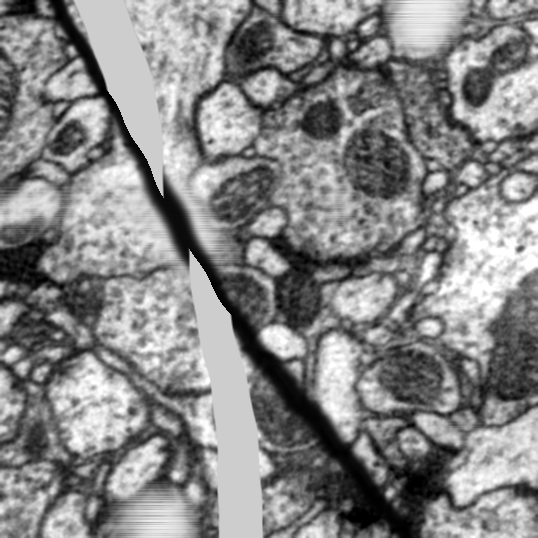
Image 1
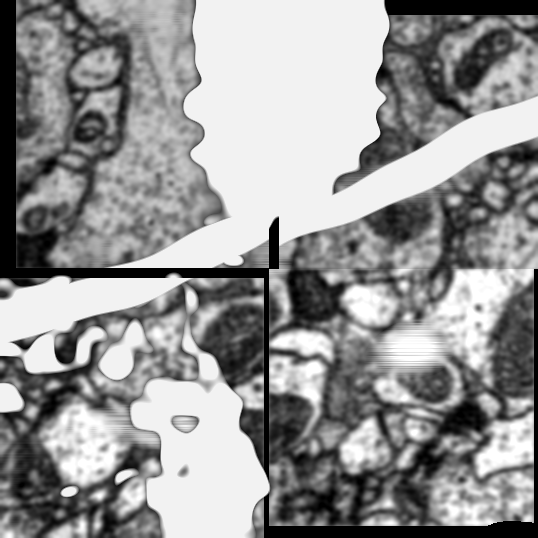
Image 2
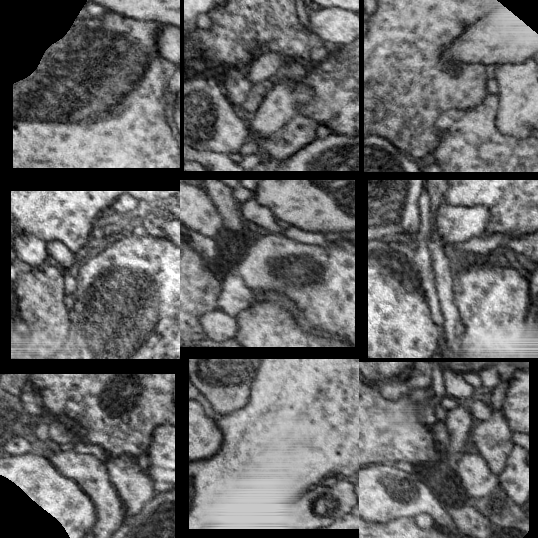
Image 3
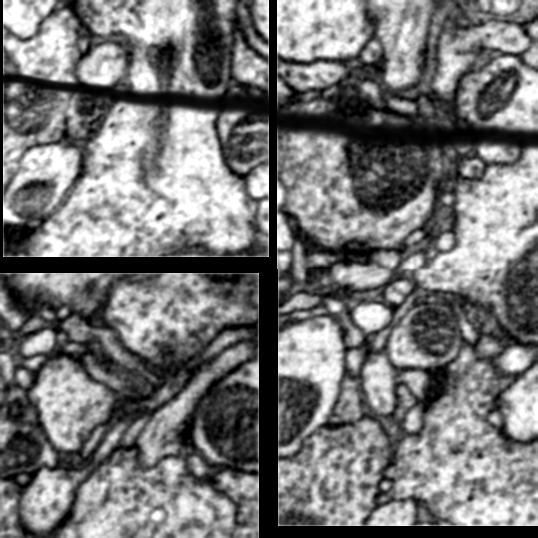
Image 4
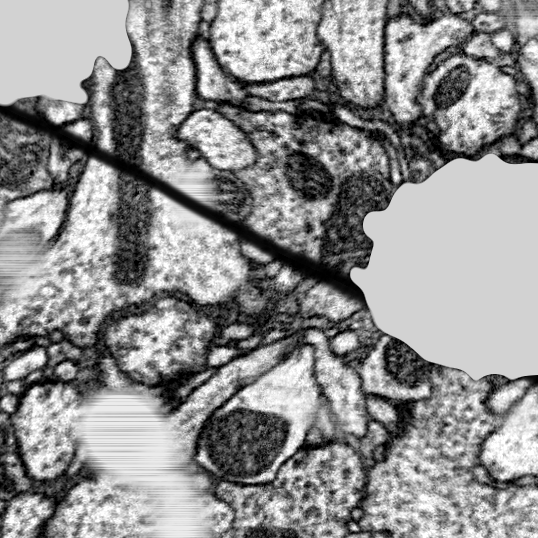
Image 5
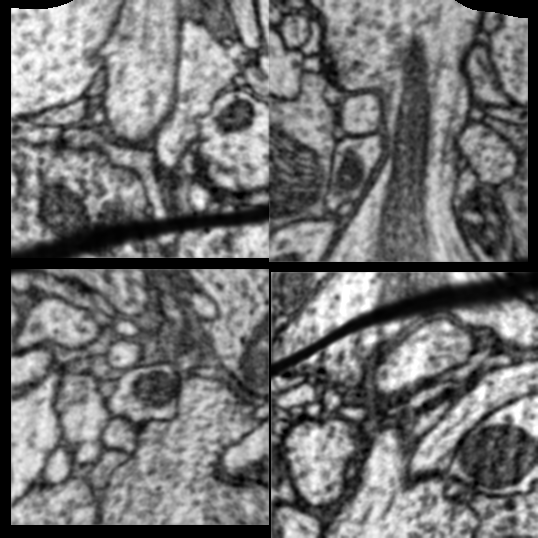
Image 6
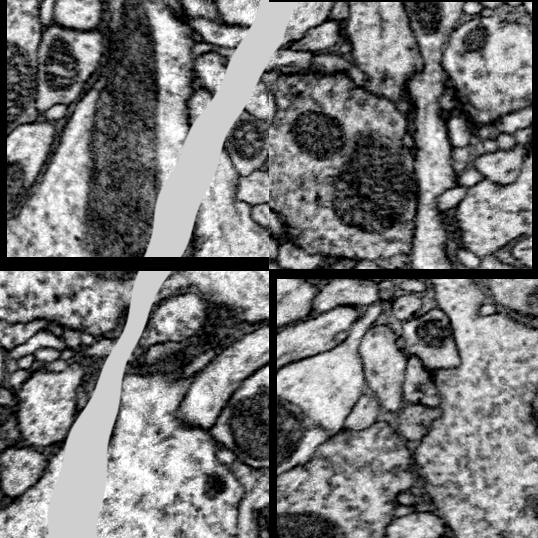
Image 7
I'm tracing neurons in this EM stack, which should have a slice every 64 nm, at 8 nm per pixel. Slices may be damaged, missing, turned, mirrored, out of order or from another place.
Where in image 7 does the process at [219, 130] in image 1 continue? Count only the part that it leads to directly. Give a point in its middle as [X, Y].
[261, 94]

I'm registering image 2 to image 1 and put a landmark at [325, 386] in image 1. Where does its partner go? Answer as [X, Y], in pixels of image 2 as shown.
[343, 382]

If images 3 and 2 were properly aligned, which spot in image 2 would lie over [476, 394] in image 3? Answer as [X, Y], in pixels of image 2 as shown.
[27, 392]

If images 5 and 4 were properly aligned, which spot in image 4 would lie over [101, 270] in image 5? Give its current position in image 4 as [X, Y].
[119, 228]

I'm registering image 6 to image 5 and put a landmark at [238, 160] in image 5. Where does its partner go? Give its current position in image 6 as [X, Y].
[498, 173]

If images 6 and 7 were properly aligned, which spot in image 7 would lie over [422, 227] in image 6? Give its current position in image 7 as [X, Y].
[148, 140]

